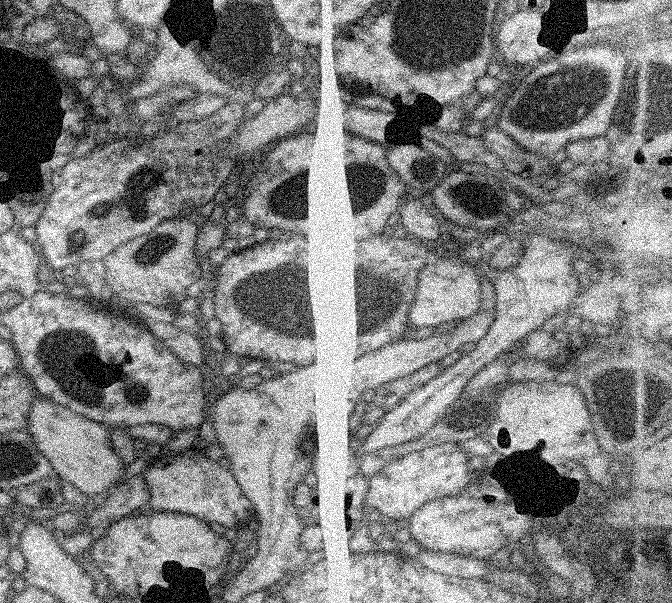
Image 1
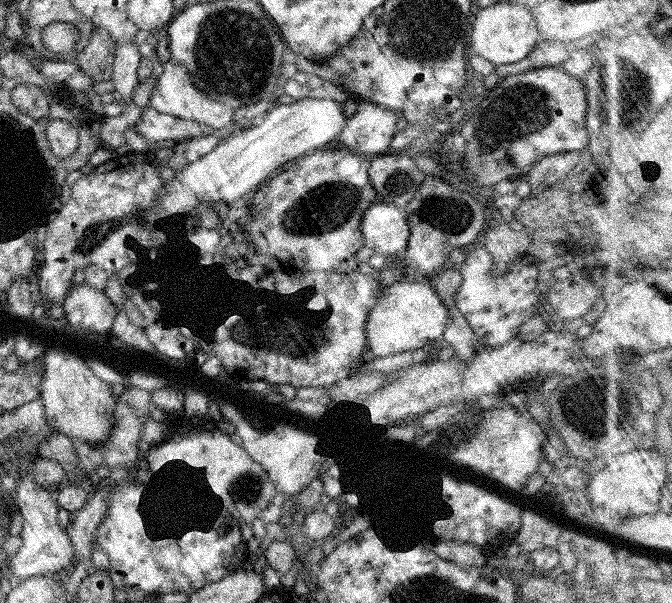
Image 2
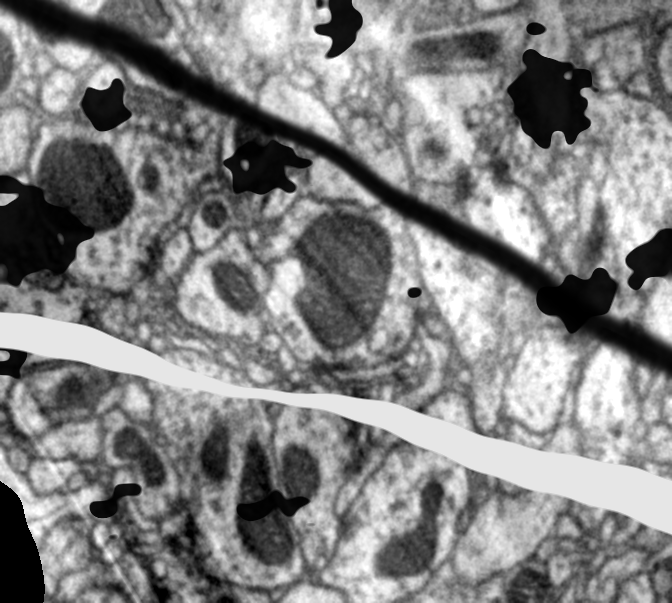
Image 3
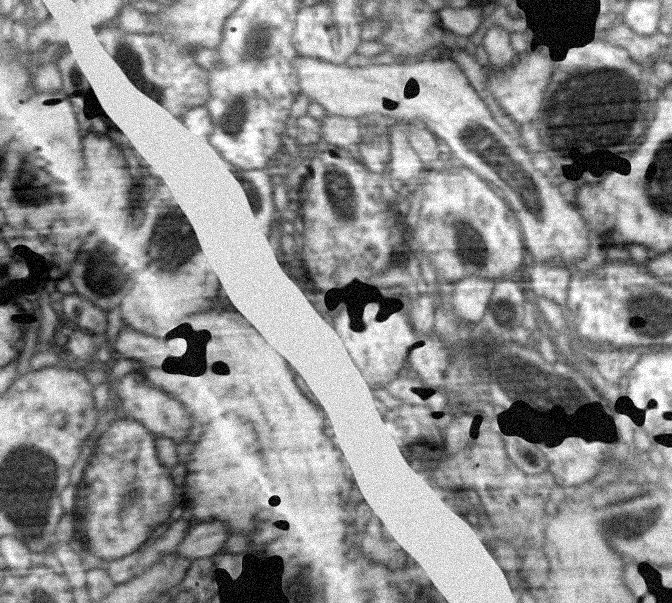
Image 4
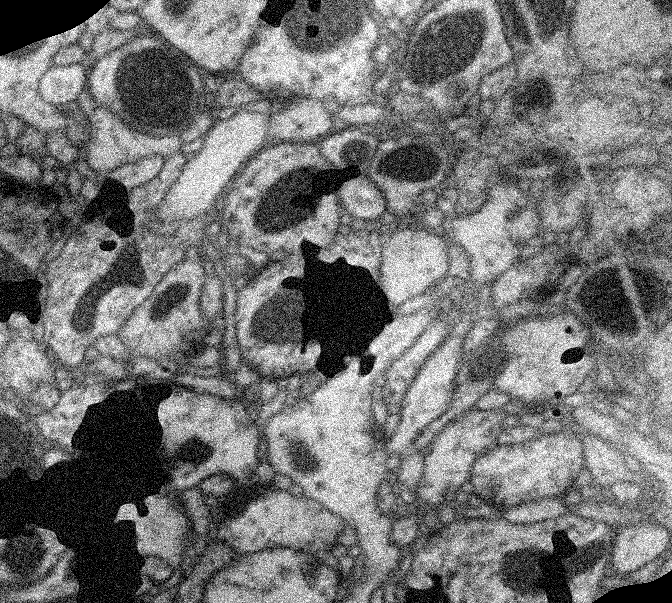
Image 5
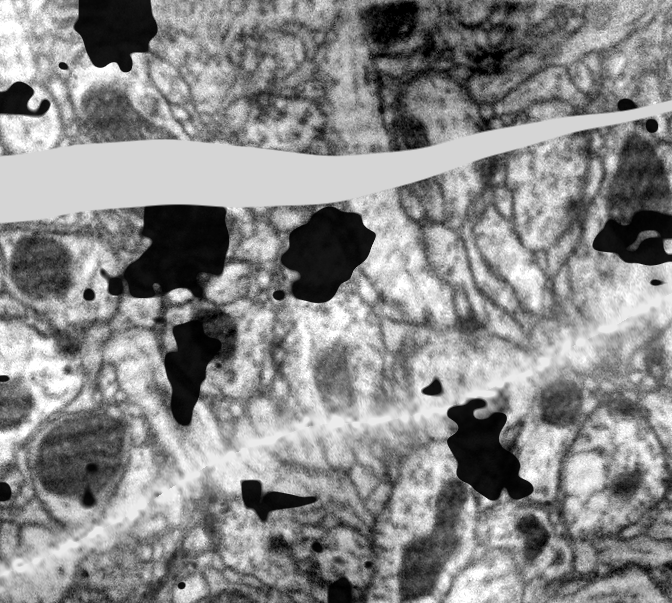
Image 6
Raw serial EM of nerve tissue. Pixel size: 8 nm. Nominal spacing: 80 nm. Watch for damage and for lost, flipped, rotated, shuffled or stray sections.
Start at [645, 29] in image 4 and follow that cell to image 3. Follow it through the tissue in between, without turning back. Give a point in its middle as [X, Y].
[47, 475]

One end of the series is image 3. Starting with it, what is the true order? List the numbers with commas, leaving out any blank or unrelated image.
3, 1, 5, 2, 6, 4

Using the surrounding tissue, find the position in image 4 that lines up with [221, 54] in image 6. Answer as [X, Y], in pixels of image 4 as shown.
[485, 497]

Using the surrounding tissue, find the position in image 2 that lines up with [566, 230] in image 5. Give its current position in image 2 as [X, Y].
[572, 328]

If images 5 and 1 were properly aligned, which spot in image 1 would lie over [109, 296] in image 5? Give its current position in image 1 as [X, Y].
[108, 217]

